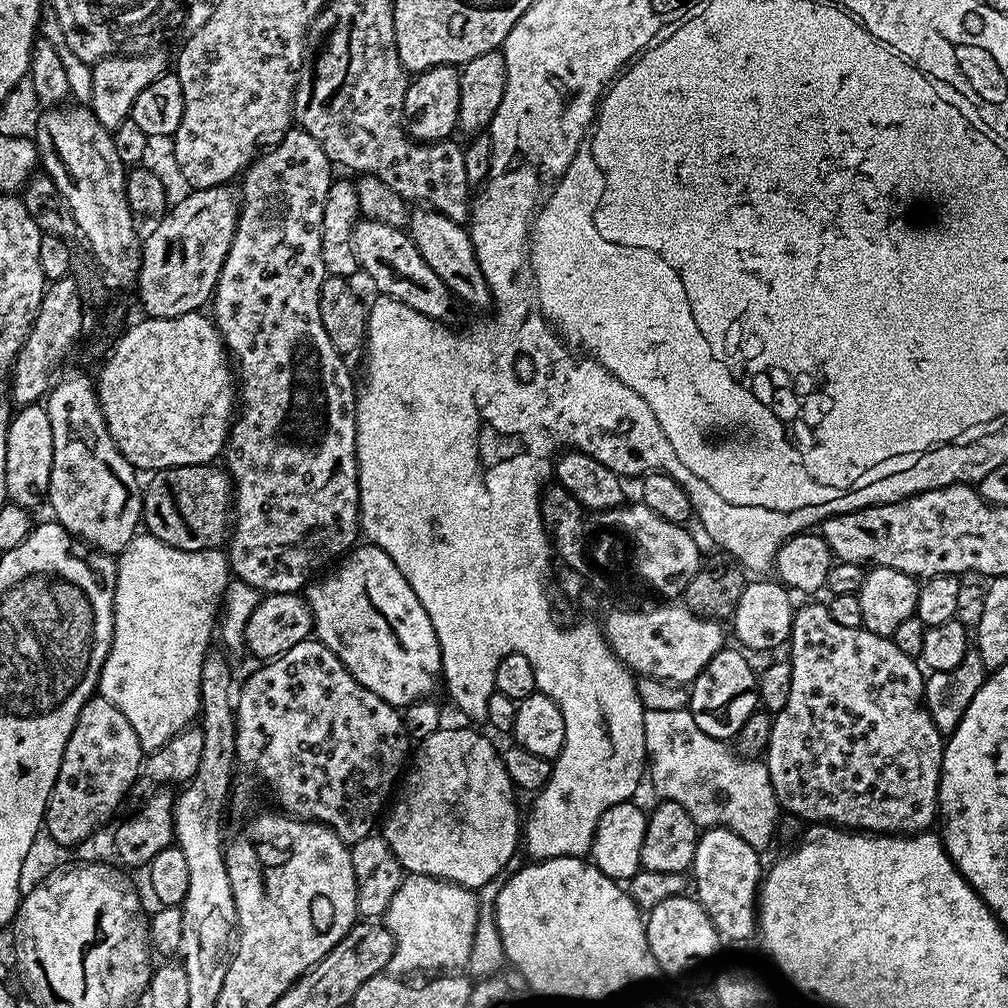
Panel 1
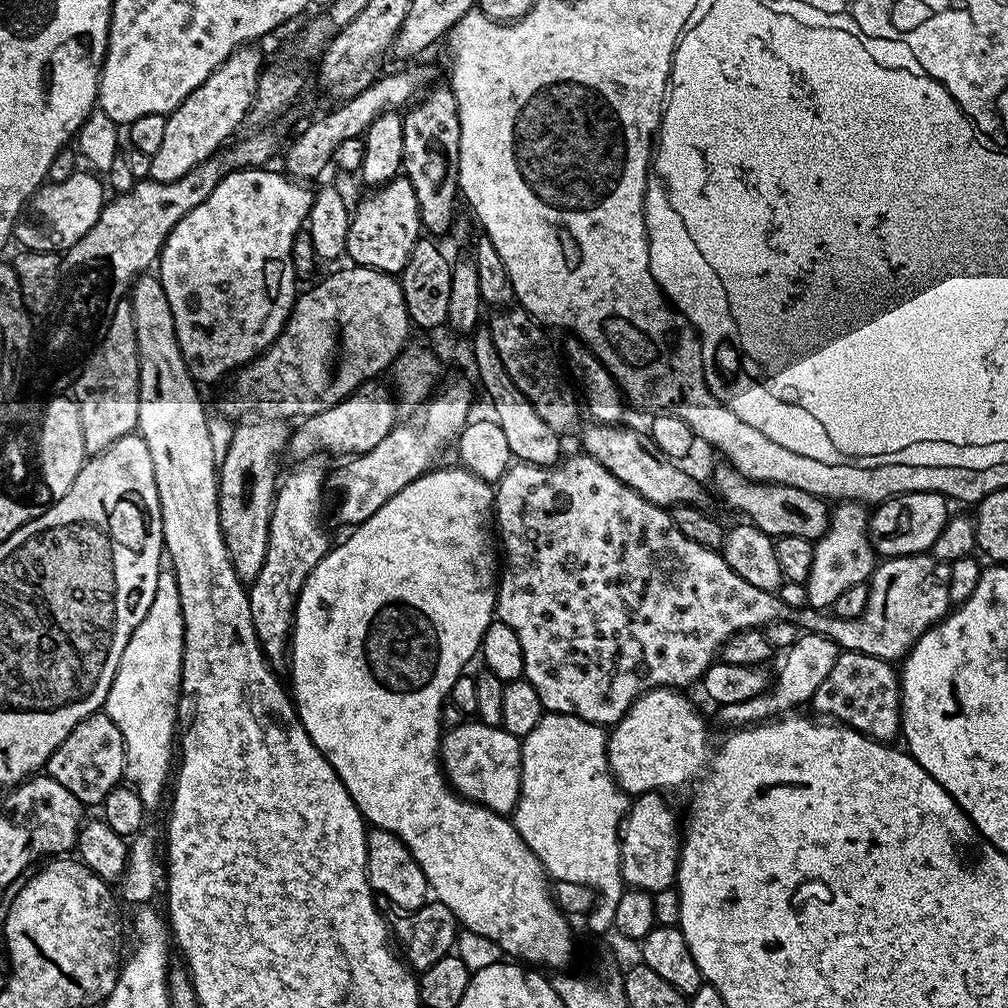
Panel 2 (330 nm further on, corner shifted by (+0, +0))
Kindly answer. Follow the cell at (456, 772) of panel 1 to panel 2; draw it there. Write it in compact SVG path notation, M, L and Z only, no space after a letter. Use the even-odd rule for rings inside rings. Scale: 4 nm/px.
M465 722L457 728L449 728L440 741L440 763L447 783L466 800L485 804L492 812L508 814L520 800L520 746L521 737L510 734L503 726L495 728L479 722Z

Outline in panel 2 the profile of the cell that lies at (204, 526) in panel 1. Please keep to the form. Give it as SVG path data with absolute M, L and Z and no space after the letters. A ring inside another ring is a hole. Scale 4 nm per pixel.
M380 382L365 383L334 406L301 419L297 423L300 425L291 429L286 449L287 455L292 455L293 461L299 462L324 454L320 452L329 452L332 456L344 456L340 458L351 458L374 450L374 446L378 446L378 442L382 442L382 438L386 438L386 434L390 434L390 430L398 423L397 401L393 393L390 388L388 393L386 385L376 383Z

